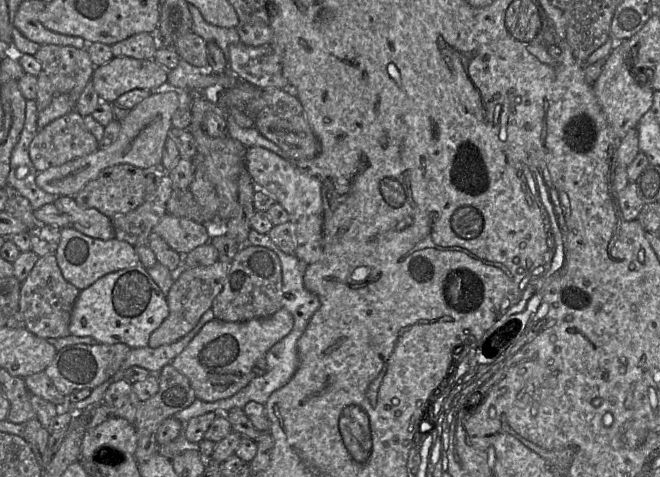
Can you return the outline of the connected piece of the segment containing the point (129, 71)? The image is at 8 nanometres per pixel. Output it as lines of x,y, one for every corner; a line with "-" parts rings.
114,57
95,67
90,83
101,102
113,104
118,97
131,90
160,87
167,82
169,71
153,59

